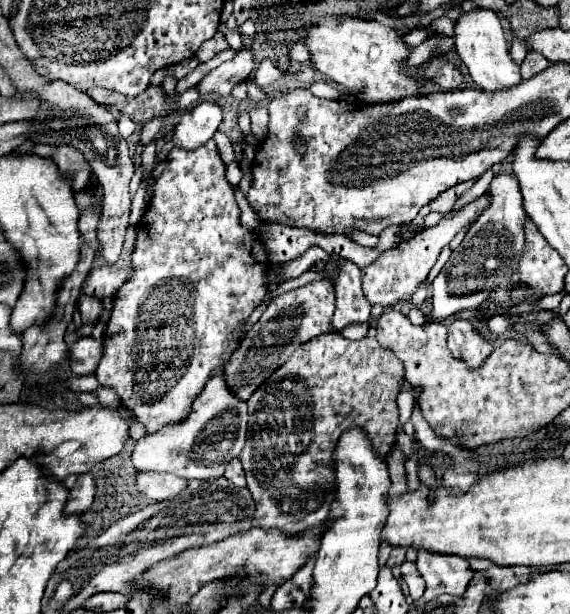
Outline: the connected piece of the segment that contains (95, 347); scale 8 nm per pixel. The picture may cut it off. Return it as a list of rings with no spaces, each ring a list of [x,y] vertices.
[[[82,337],[70,347],[70,369],[77,375],[94,372],[102,357],[103,345],[101,341],[94,341],[92,337]]]

